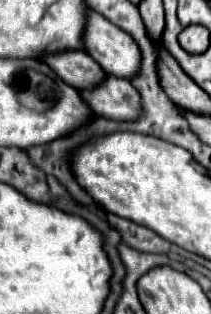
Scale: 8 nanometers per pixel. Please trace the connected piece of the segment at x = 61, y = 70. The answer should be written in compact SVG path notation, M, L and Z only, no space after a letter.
M63 51L51 57L45 57L45 63L71 87L77 91L87 91L103 83L107 73L103 67L89 55L81 51Z

